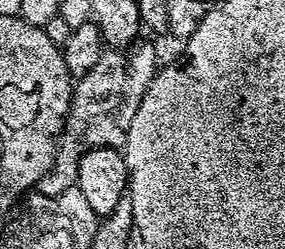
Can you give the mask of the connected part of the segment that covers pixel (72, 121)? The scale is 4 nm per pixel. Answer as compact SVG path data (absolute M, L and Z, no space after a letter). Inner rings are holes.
M138 45L134 46L136 49L132 57L119 47L104 48L94 63L87 68L85 75L74 82L71 90L71 106L63 119L63 132L59 134L63 138L63 145L67 145L71 137L79 137L79 145L75 145L75 149L79 149L80 155L85 155L85 151L91 149L87 141L83 141L83 137L87 137L87 125L91 125L87 117L91 117L91 109L95 109L95 105L103 109L103 113L95 113L95 117L107 117L107 121L95 121L95 129L99 129L99 133L111 133L111 129L119 129L119 121L126 121L128 124L131 122L129 107L136 104L147 82L157 72L154 47ZM111 121L115 121L115 125L111 125Z

